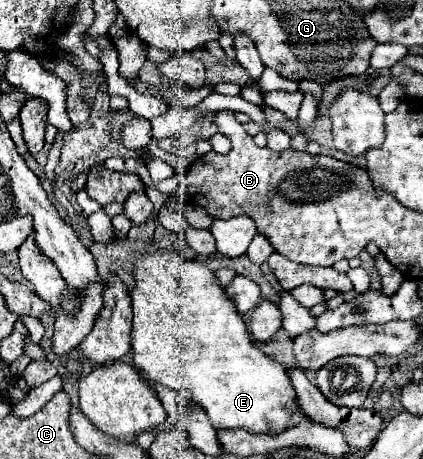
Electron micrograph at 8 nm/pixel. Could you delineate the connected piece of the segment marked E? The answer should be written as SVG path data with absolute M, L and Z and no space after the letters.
M156 250L136 260L132 276L136 286L130 292L134 310L130 338L134 364L148 384L158 382L182 396L190 396L202 406L218 430L242 426L252 434L278 434L296 424L296 414L290 416L290 412L284 410L284 404L294 398L294 388L286 370L254 346L242 316L208 266L174 250Z

